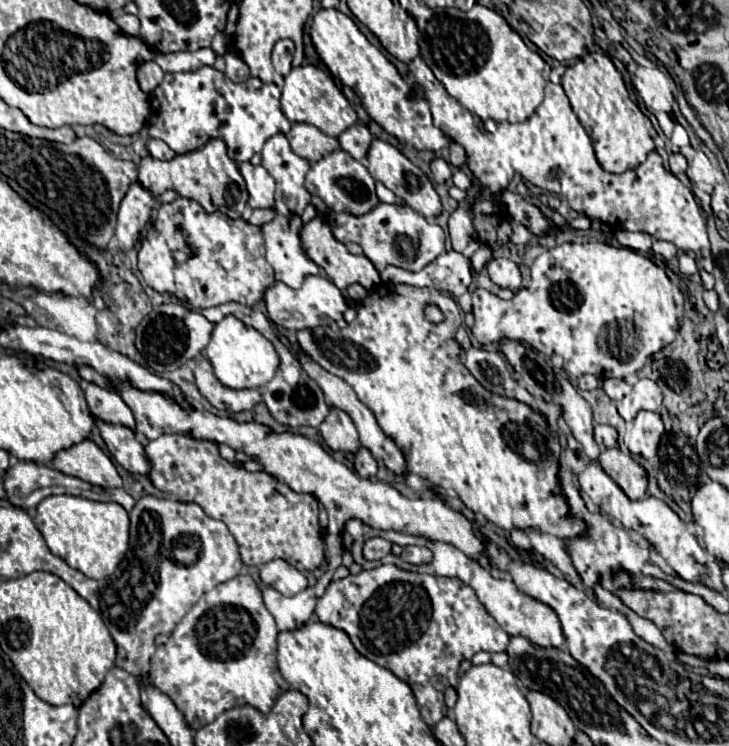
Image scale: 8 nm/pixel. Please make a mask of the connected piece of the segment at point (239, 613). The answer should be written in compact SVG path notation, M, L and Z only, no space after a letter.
M237 576L207 592L175 626L169 640L163 646L157 646L151 658L147 680L151 686L155 686L173 700L173 704L181 710L181 714L193 730L211 724L221 712L235 706L249 704L267 714L273 708L275 700L289 690L289 684L283 680L277 668L277 632L279 630L275 626L275 620L265 608L261 590L255 584L255 580L251 576Z

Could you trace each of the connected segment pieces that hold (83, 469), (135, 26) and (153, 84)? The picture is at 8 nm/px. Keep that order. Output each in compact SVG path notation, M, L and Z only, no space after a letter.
M85 438L67 450L59 450L51 460L51 468L105 490L121 486L121 476L117 474L113 462L91 438Z
M121 12L121 14L115 16L115 20L117 20L117 26L119 26L125 34L129 34L129 36L137 36L137 34L139 34L139 18L137 18L137 16Z
M145 62L139 70L137 70L137 80L139 86L145 94L151 94L163 80L163 70L155 64L155 62Z

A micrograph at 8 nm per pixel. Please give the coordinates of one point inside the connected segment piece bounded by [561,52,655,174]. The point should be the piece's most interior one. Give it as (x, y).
(618, 129)

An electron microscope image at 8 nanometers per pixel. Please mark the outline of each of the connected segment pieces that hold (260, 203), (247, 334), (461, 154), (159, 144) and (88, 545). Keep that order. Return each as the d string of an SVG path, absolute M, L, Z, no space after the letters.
M251 162L239 164L239 172L245 178L247 192L249 192L249 206L251 208L273 208L273 192L275 180L263 166L253 166Z
M231 314L215 324L211 342L205 348L205 356L209 358L217 380L223 386L235 388L235 390L265 386L275 376L275 370L279 366L279 356L273 344L265 336L261 336L255 328L245 326L239 318Z
M451 142L449 146L450 159L449 162L454 167L461 167L466 162L466 153L463 147L456 142Z
M149 140L147 148L149 148L149 154L157 160L173 160L175 158L175 152L163 140Z
M47 496L35 508L35 524L55 556L93 580L111 576L129 548L129 516L117 502L95 502L81 496Z

